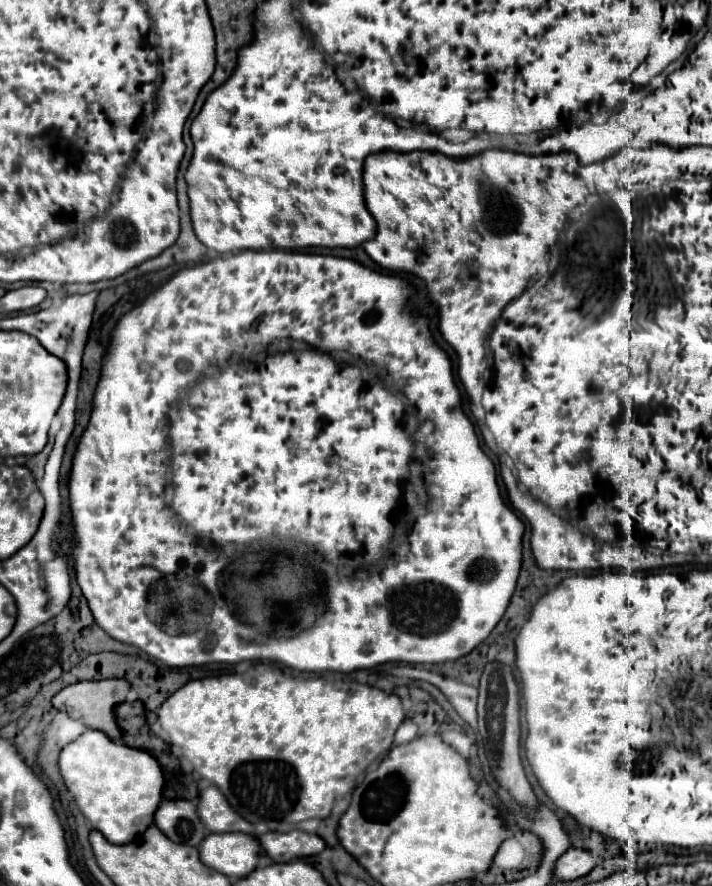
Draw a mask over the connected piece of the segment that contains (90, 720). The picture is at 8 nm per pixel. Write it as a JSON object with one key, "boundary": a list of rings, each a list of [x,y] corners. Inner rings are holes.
{"boundary":[[[106,679],[106,681],[74,683],[74,685],[68,685],[66,689],[62,689],[60,693],[56,693],[56,697],[52,699],[52,705],[58,711],[78,715],[84,725],[88,725],[90,729],[98,729],[98,731],[106,733],[112,741],[114,739],[120,741],[120,731],[118,731],[116,721],[114,721],[114,707],[126,699],[128,689],[130,689],[130,685],[124,679]]]}

